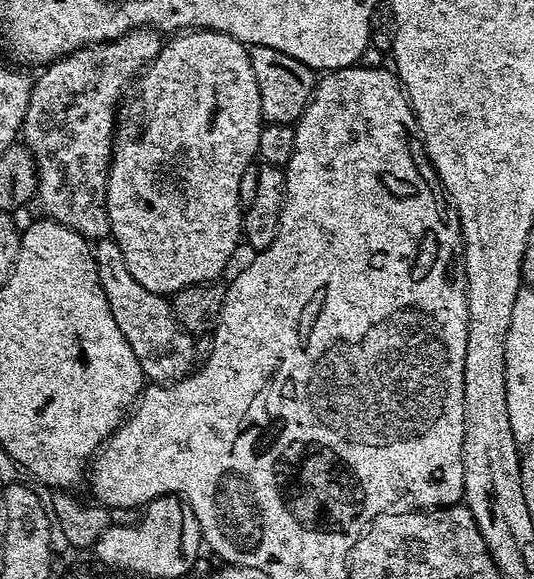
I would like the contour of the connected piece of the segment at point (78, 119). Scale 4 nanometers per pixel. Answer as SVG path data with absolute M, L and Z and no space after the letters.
M140 26L110 42L93 42L90 46L81 46L66 57L49 63L43 69L46 71L39 78L33 79L21 137L32 152L34 163L38 165L36 202L42 205L41 213L45 217L55 218L88 240L97 240L110 234L106 185L110 175L110 159L114 157L114 132L120 103L123 101L122 89L143 73L144 67L162 51L163 45L163 35L157 29Z

